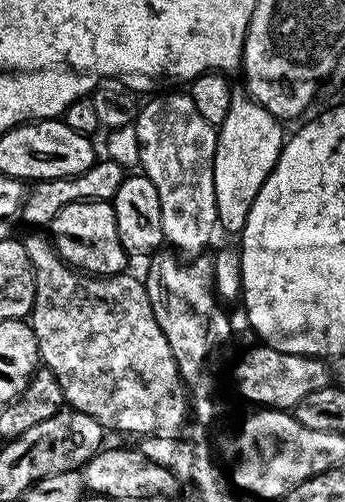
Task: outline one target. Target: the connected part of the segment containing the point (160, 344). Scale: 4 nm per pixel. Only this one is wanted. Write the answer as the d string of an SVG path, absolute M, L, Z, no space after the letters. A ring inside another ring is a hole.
M43 234L22 237L29 262L33 262L37 294L29 323L37 338L39 358L42 367L57 374L57 382L63 391L64 401L70 407L97 418L104 430L115 432L139 432L138 434L175 434L179 427L189 420L189 397L187 385L183 383L157 326L153 306L149 302L146 283L135 276L92 276L84 274L66 264L58 256L48 237Z

